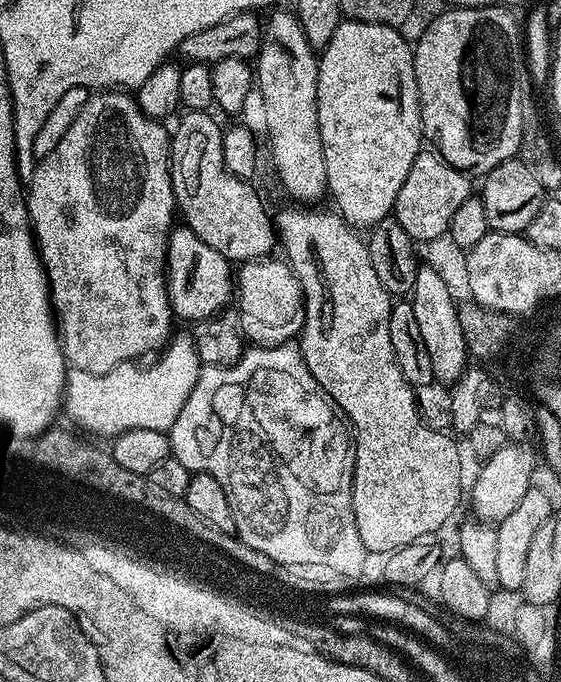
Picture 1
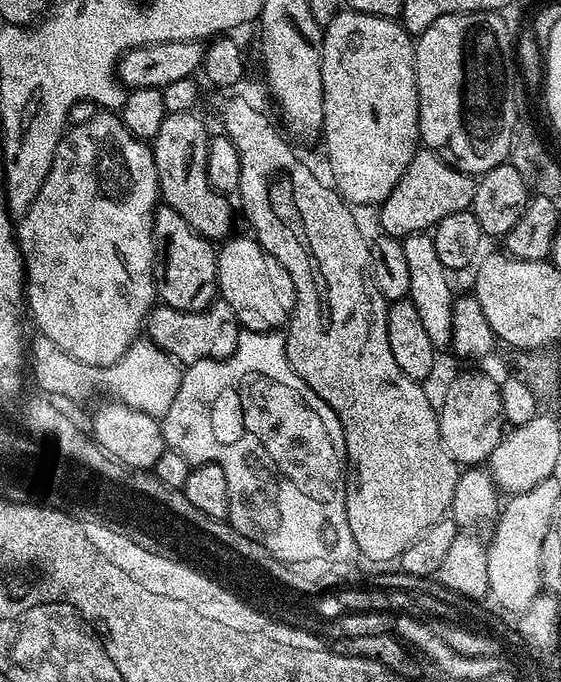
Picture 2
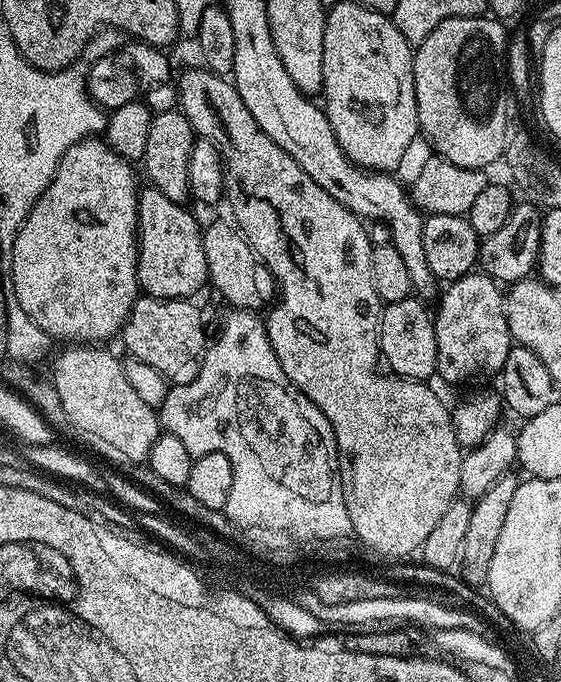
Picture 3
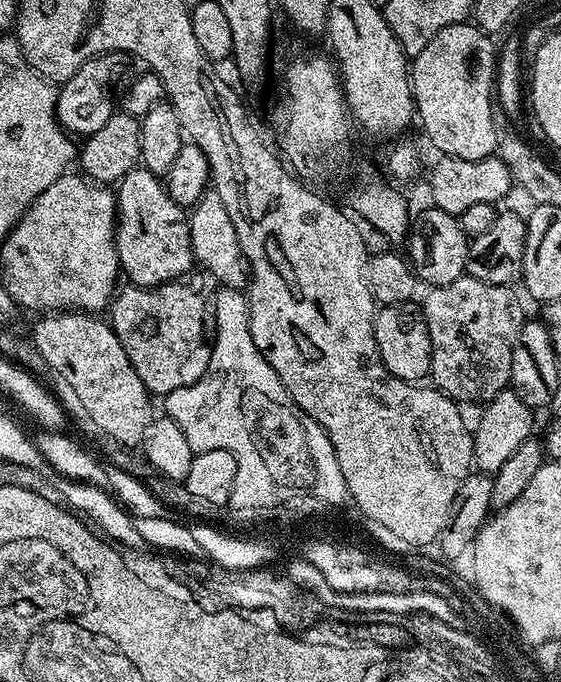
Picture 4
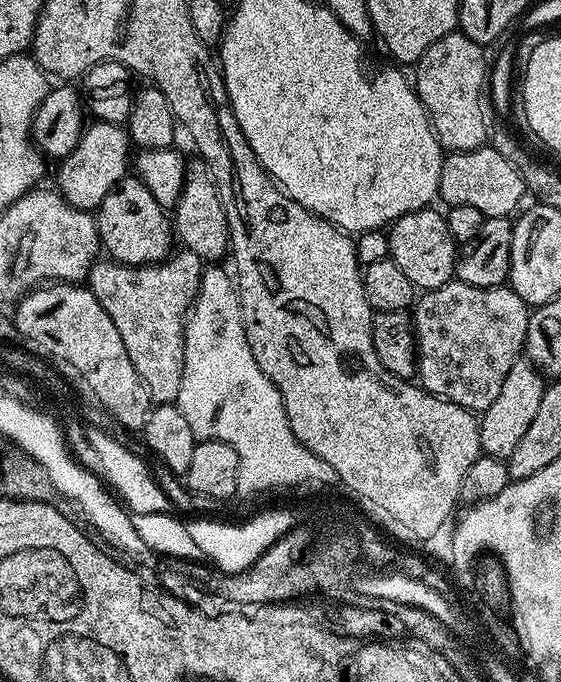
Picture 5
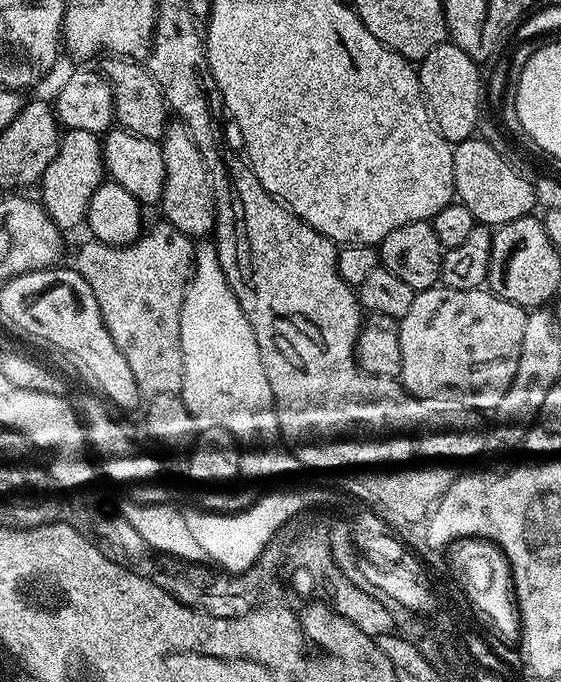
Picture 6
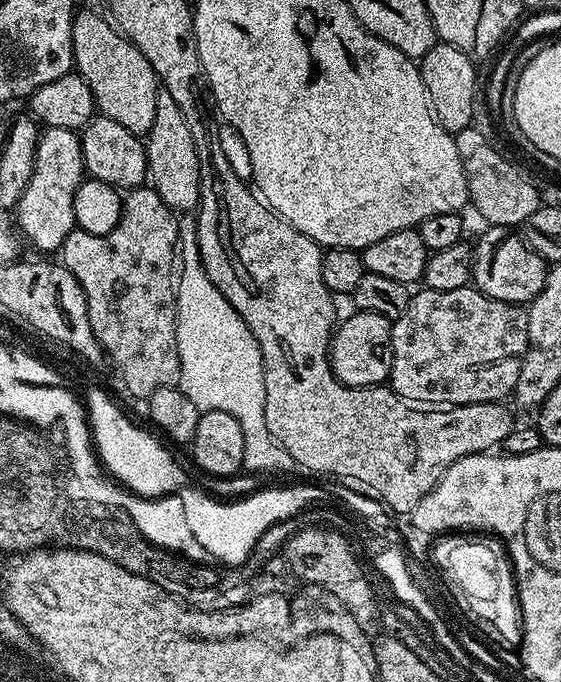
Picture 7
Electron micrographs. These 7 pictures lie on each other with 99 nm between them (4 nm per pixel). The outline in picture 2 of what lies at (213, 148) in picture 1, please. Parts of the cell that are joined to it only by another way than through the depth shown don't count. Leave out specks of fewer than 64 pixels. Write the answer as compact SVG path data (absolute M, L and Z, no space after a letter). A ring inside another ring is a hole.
M196 112L168 114L150 147L154 154L154 166L158 166L160 200L167 207L178 210L178 214L182 214L182 218L186 218L198 234L207 240L220 242L233 231L232 208L228 205L229 197L221 196L210 186L210 178L206 174L210 132L204 129L198 117Z

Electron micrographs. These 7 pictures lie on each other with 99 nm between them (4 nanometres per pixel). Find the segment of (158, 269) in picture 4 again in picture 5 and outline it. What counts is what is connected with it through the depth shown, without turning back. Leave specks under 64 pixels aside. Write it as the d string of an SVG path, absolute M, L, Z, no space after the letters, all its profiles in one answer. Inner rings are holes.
M129 174L119 180L114 190L102 198L94 215L103 251L117 264L159 264L161 260L168 259L173 251L173 221L166 209L158 206L154 194L150 194L150 190L146 190L146 186L135 175Z

